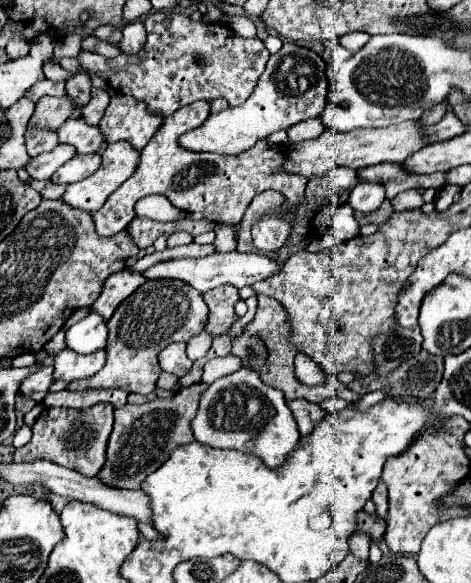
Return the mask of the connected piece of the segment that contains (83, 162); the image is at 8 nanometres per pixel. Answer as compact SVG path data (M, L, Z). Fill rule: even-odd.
M88 154L88 156L74 156L72 160L68 160L54 176L52 182L56 184L72 184L72 182L80 182L88 176L92 176L98 168L100 168L100 154Z

